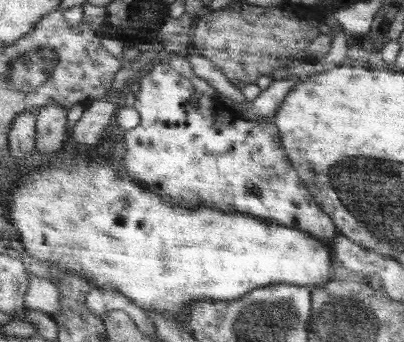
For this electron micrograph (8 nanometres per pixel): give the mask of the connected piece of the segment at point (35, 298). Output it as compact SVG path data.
M34 277L26 303L30 309L44 311L54 317L54 315L62 313L62 299L64 299L64 291L60 291L60 287L56 287L48 279Z

